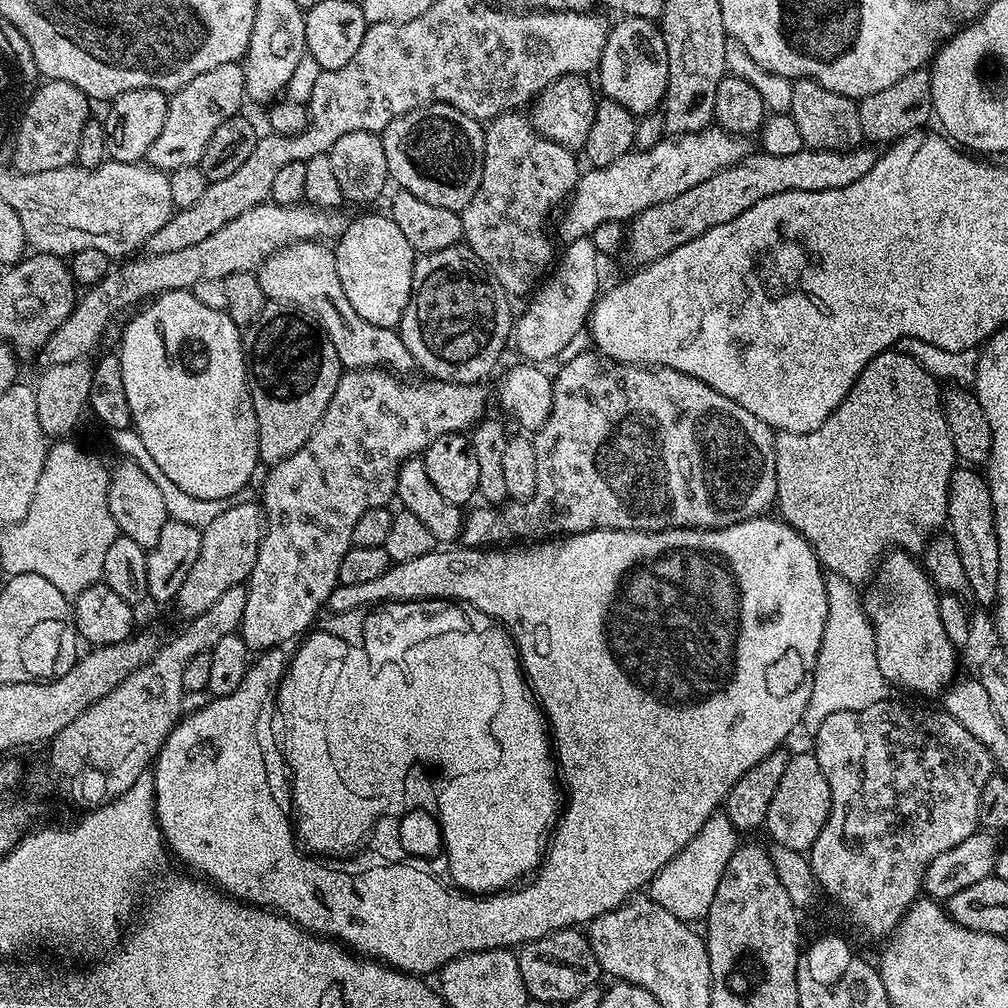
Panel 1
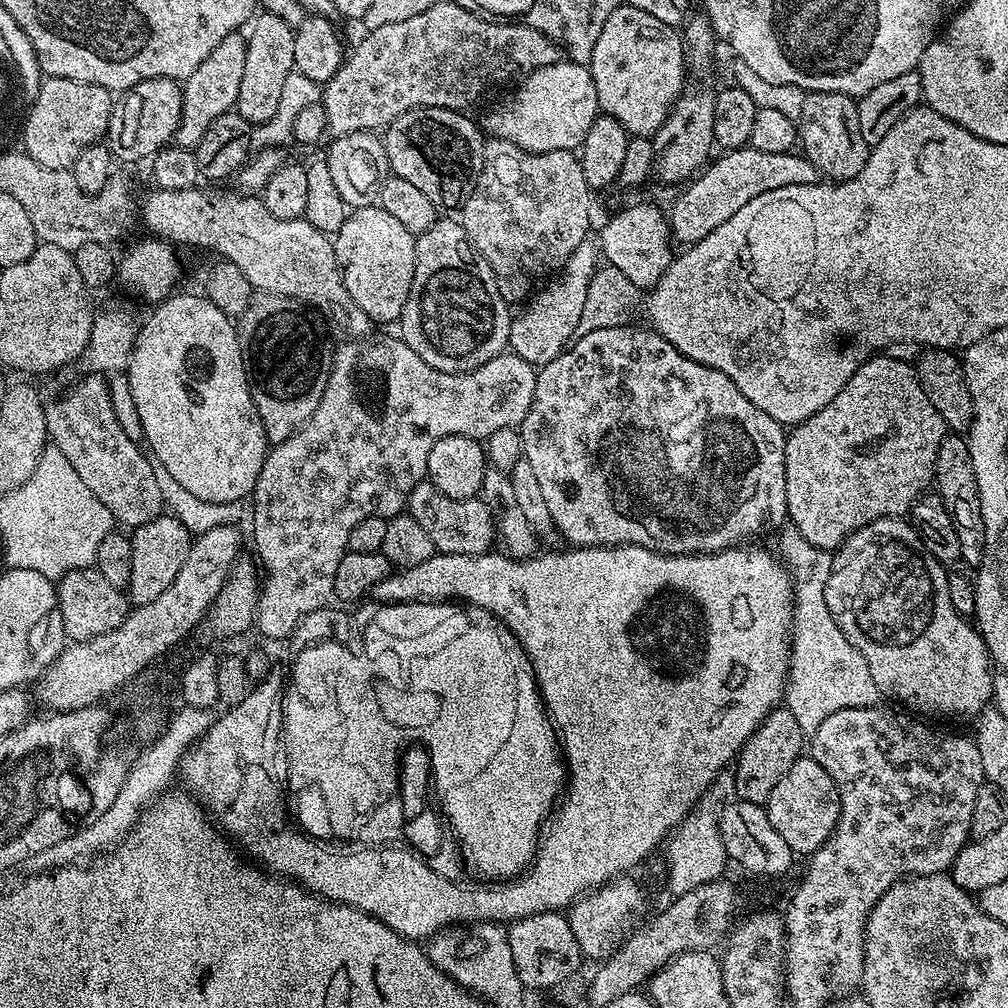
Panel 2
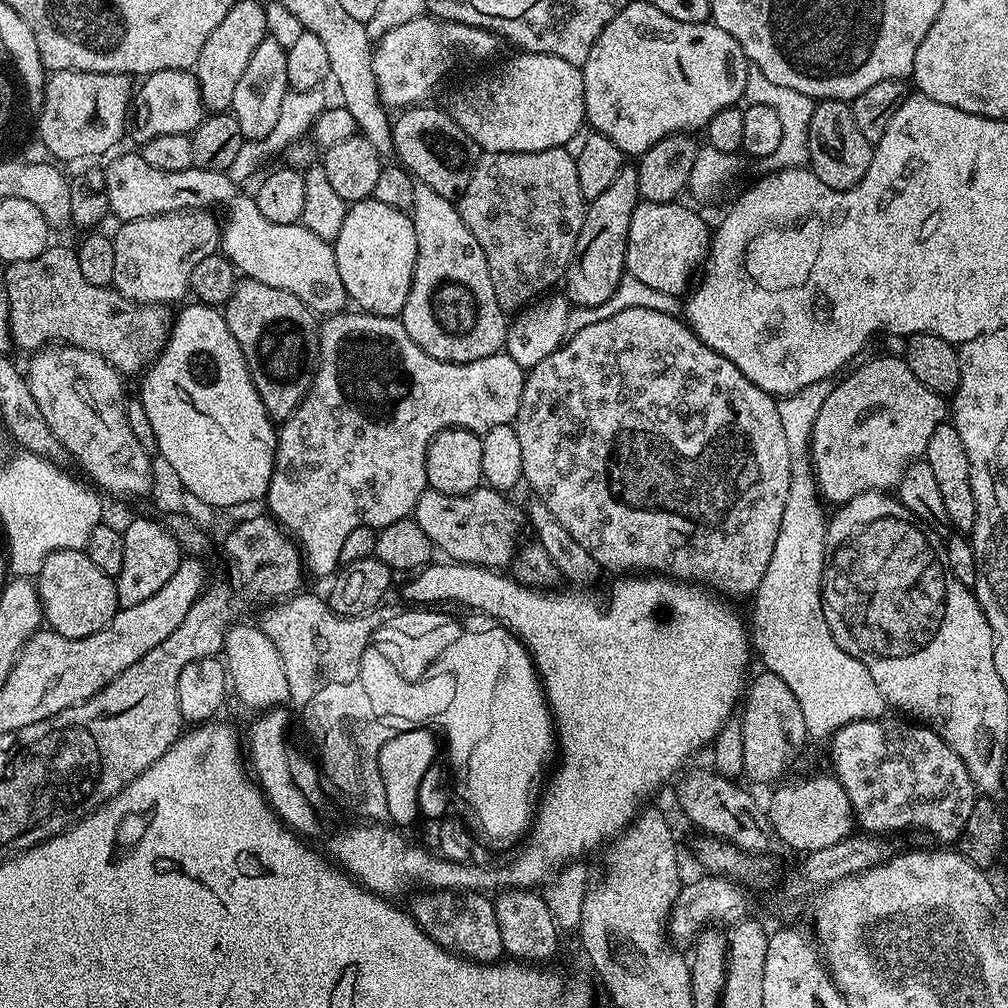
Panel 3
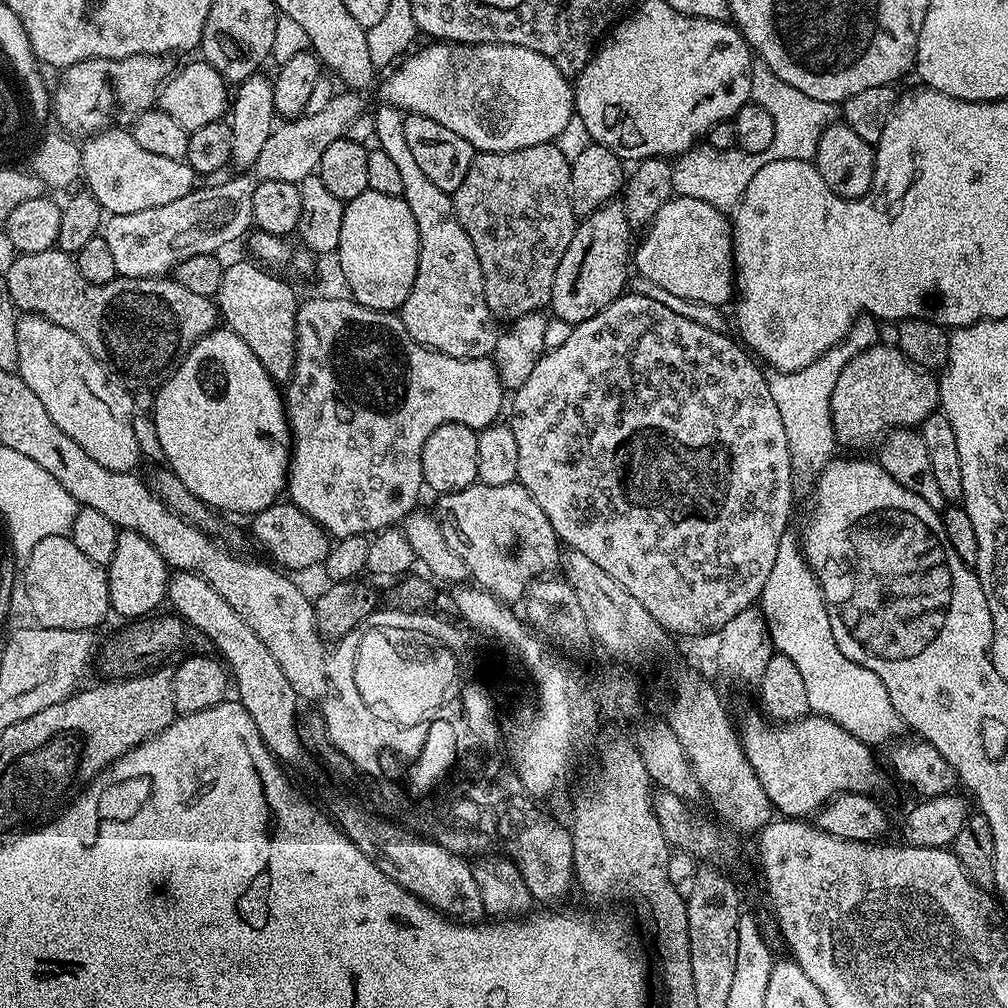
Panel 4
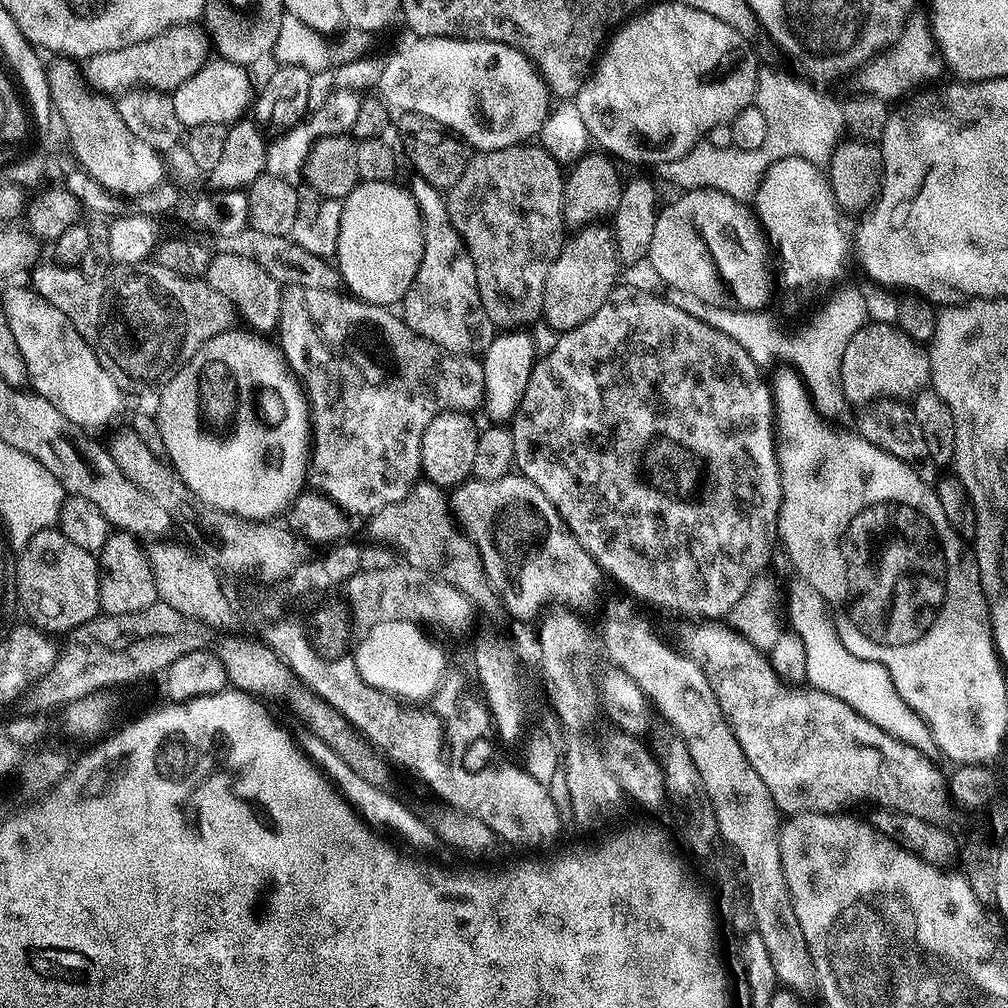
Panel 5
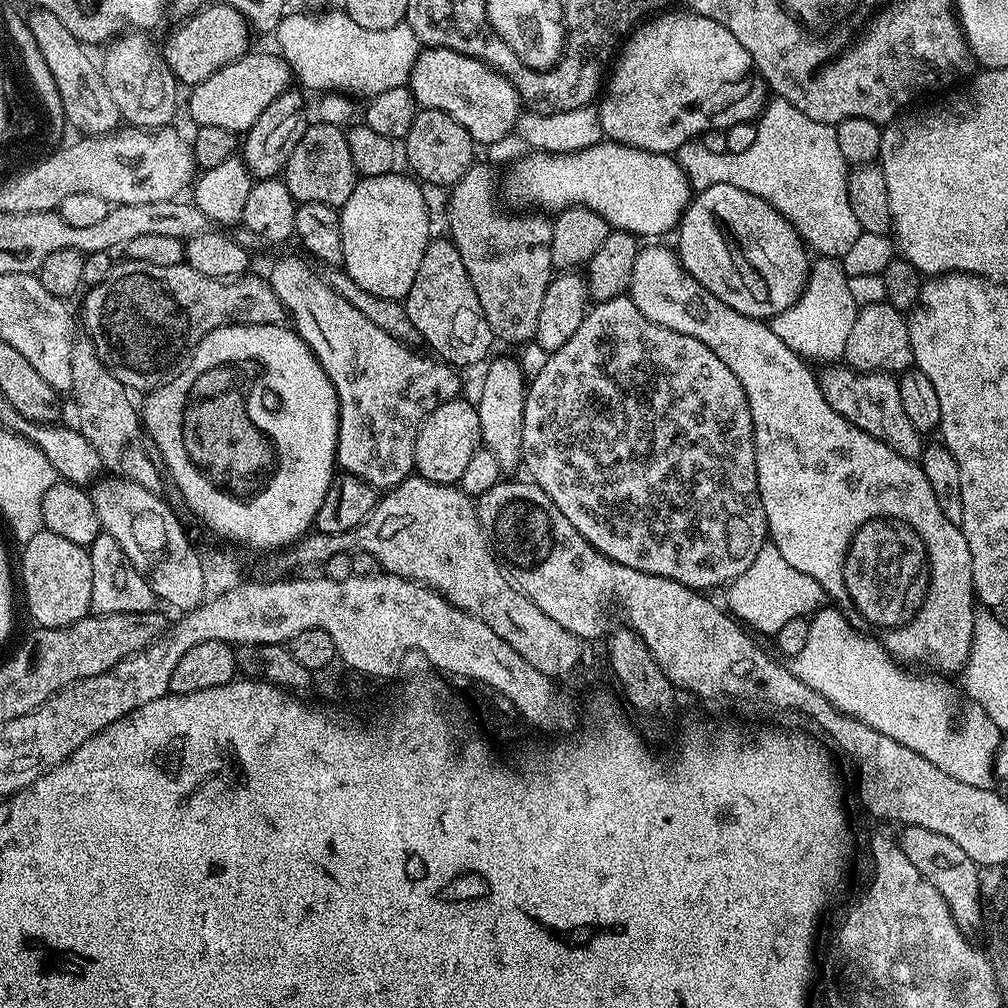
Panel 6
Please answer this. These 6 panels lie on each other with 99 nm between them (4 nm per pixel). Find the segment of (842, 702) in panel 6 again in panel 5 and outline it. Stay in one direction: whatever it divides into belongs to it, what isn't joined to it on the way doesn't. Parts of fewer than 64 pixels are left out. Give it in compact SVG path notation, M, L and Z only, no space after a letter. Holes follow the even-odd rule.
M796 582L788 592L786 620L792 623L789 624L791 631L802 638L802 646L806 646L807 683L811 687L846 702L846 706L866 718L866 722L874 722L878 730L890 734L906 746L914 746L914 750L918 750L926 758L935 761L941 759L926 722L910 706L906 706L906 702L902 702L902 694L894 690L894 682L890 682L886 666L878 666L878 662L858 658L850 654L846 646L842 646L832 622L832 612L818 590L803 582Z

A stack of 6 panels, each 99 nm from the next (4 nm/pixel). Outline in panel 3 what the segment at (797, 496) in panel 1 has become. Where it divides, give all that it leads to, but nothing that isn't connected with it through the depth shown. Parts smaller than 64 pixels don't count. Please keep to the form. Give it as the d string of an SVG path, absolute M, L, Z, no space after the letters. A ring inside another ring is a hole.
M879 355L865 364L857 363L841 384L833 383L830 394L822 402L822 410L818 410L818 418L814 418L810 445L812 475L816 478L816 491L832 506L842 505L863 492L895 489L904 477L905 470L923 457L931 435L940 424L945 423L950 412L945 397L922 386L922 382L914 378L914 370L910 370L903 358Z

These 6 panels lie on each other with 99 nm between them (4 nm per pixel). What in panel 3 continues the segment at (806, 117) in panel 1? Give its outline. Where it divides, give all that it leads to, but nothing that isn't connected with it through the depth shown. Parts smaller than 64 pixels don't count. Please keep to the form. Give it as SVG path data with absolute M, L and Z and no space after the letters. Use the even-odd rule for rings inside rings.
M822 100L817 103L814 118L810 118L808 164L810 171L822 182L826 182L826 186L834 190L846 190L862 182L866 170L870 170L873 147L854 123L854 114L849 101Z

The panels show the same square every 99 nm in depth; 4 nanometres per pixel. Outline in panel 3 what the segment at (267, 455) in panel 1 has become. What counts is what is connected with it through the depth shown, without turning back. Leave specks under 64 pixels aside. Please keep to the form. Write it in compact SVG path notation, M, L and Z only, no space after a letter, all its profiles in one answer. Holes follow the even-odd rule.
M244 278L237 283L228 303L223 305L222 315L230 334L234 334L246 358L248 373L269 416L276 422L287 420L306 398L316 377L316 365L320 359L320 324L317 313L310 311L301 300L294 298L294 294L286 290L278 290L274 286L266 286L266 282Z

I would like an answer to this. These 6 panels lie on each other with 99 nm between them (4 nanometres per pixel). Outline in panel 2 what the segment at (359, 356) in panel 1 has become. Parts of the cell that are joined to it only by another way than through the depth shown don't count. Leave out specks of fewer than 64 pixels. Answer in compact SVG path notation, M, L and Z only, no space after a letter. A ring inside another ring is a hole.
M197 186L186 190L168 190L156 188L148 196L148 201L141 203L138 216L149 228L151 235L163 238L173 245L197 244L200 248L209 248L221 260L234 262L246 278L250 278L253 289L257 293L269 292L279 296L289 296L301 300L321 317L328 319L327 327L341 332L344 338L359 338L373 331L374 322L350 298L350 290L346 290L344 279L340 273L340 264L336 261L336 249L333 241L325 233L320 232L303 218L299 220L283 220L274 218L270 210L266 210L263 199L256 194L241 194L239 191L223 192L220 186Z

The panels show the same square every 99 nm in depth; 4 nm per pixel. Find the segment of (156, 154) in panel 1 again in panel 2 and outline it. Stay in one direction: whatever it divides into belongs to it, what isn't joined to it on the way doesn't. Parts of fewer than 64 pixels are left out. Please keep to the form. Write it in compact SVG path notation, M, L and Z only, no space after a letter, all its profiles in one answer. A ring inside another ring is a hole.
M232 32L222 38L222 42L218 42L218 46L210 52L210 58L206 58L206 62L202 62L202 66L183 81L182 118L174 137L179 147L196 149L210 122L235 109L238 86L242 86L242 70L246 70L247 49L247 39L240 32Z

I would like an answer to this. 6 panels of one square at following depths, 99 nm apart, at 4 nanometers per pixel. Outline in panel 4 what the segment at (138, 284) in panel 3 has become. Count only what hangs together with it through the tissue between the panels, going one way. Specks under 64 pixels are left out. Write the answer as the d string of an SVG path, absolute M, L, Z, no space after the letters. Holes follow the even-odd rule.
M344 90L344 93L342 94L340 94L340 92L336 92L333 93L330 102L326 104L325 109L318 110L316 114L310 115L308 113L305 113L300 117L293 117L292 119L283 121L280 125L277 125L273 129L270 138L268 138L265 145L262 146L262 151L260 154L258 154L258 160L256 163L254 163L252 171L248 170L233 175L233 178L230 180L230 182L226 182L225 185L214 187L206 187L204 185L201 185L194 188L190 192L190 194L186 194L185 197L178 198L177 201L168 202L165 204L165 206L158 206L153 209L138 211L135 214L108 216L102 226L102 235L106 238L106 242L109 243L110 254L113 255L113 261L117 275L124 277L154 277L169 275L178 265L182 263L182 261L186 261L186 259L188 258L196 257L198 254L206 253L215 255L216 253L222 251L220 249L234 243L236 240L240 238L242 240L253 227L253 192L257 189L260 181L279 180L280 182L294 182L297 184L300 183L302 178L313 175L315 173L315 170L320 165L322 154L326 152L326 148L330 146L332 142L343 139L347 135L347 130L350 126L350 123L354 122L354 119L356 117L363 115L365 108L364 100L361 96L363 96L361 93L358 93L354 90Z

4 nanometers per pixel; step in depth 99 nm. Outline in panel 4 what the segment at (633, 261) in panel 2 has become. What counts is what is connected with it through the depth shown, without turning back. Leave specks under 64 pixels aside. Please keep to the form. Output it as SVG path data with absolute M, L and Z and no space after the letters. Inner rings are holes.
M673 195L647 225L644 241L635 245L635 271L676 297L717 306L729 303L734 296L732 225L724 216L710 202Z

